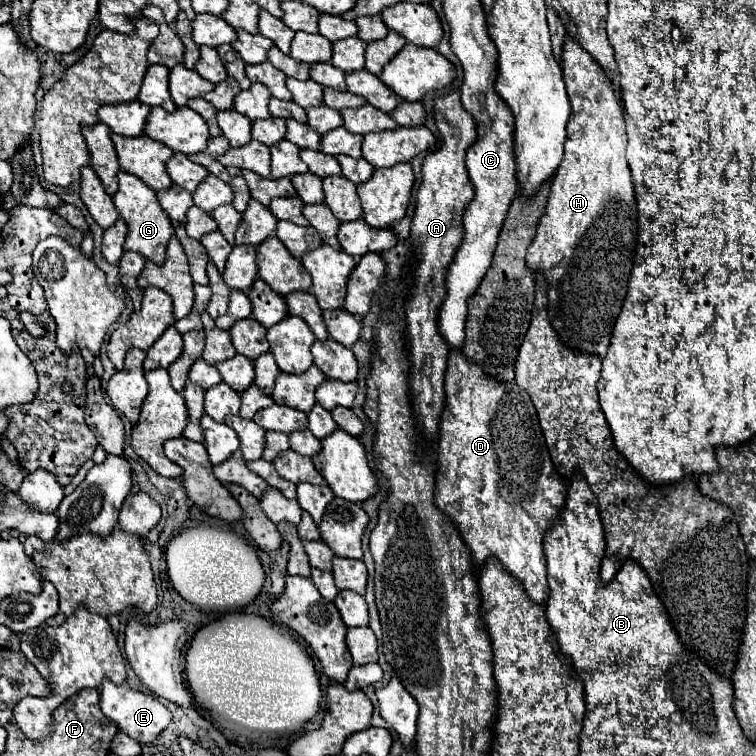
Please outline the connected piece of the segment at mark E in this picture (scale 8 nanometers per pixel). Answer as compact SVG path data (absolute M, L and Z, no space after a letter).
M110 679L102 681L102 687L100 687L100 707L102 707L102 713L110 721L114 721L120 731L124 731L126 735L130 735L132 739L136 739L142 745L152 743L172 721L172 711L156 695L142 693L142 691L130 687L128 683L116 685Z

